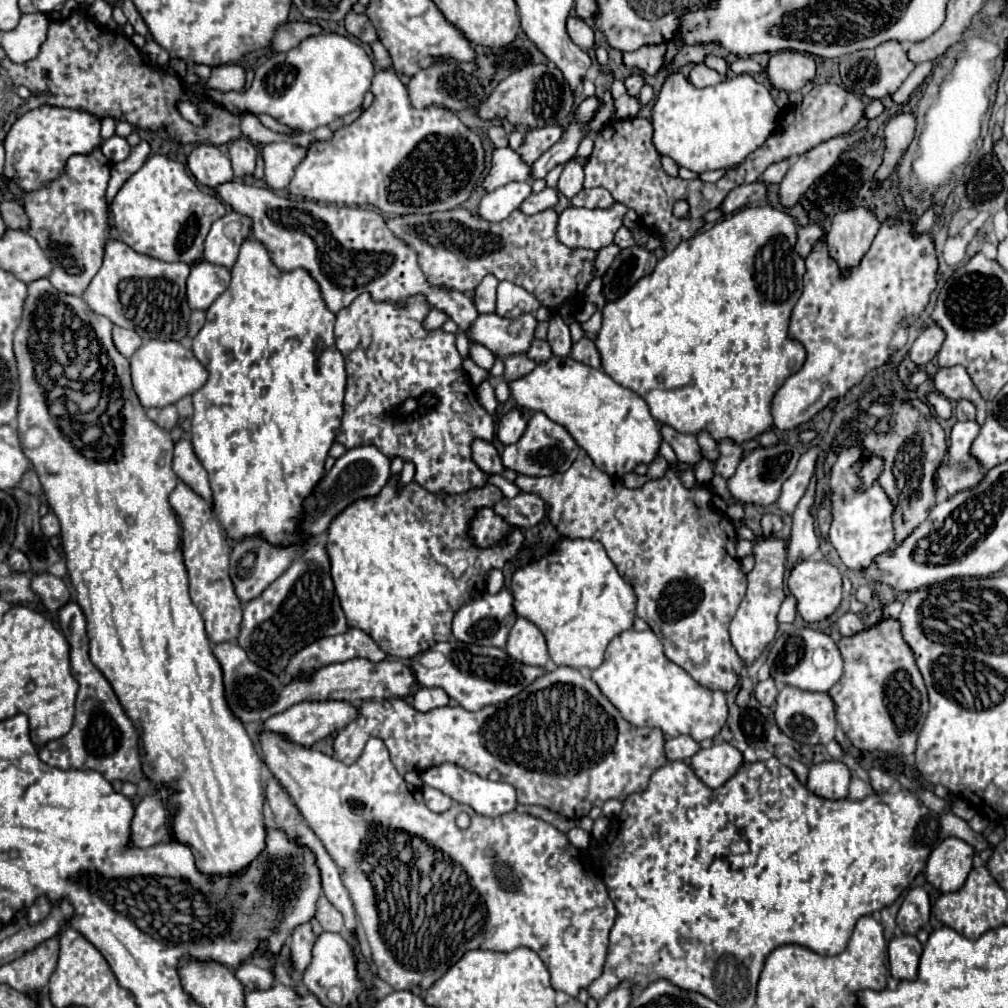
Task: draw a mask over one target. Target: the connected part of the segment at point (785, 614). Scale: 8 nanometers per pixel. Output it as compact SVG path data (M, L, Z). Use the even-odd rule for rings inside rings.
M786 596L786 600L780 606L780 612L778 612L778 622L790 624L790 622L794 622L794 618L796 618L796 600L794 600L794 596Z

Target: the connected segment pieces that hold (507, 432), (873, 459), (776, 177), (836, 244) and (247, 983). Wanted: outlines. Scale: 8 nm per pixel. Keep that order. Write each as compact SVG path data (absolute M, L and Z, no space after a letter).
M516 406L516 408L510 410L508 414L504 414L504 416L500 418L498 432L496 432L498 440L500 440L502 444L506 444L506 446L518 442L520 436L522 436L522 432L526 430L526 424L528 424L530 416L532 416L532 412L526 410L526 408L520 408L520 406Z
M870 454L870 456L866 458L866 464L864 464L862 472L860 472L860 478L862 478L864 488L866 488L866 486L870 486L870 484L872 484L872 480L876 480L876 478L880 476L880 472L882 472L882 460L880 460L878 456Z
M782 160L782 162L776 162L776 164L770 164L770 168L766 168L766 172L762 174L762 180L766 184L772 184L772 182L780 182L784 178L788 170L788 160Z
M866 208L846 210L832 218L832 226L826 236L828 254L838 264L842 276L846 276L850 268L860 264L878 228L878 218Z
M252 962L242 964L234 976L244 984L246 990L268 990L274 986L274 974L266 968L260 968Z

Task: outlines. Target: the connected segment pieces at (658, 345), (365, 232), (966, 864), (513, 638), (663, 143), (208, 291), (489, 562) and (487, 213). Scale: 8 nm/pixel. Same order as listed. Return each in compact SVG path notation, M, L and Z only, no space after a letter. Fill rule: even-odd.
M756 206L756 208L744 208L730 218L724 218L714 228L696 234L690 240L684 240L678 244L670 254L666 254L654 268L652 274L638 280L634 288L630 288L620 300L610 302L604 306L602 312L602 328L596 338L596 348L602 356L602 366L608 376L612 376L618 384L632 388L638 396L642 396L650 408L650 414L668 426L672 426L678 432L690 432L696 434L700 430L708 430L714 440L732 438L736 444L742 444L746 440L756 438L764 430L772 426L772 414L770 414L770 402L774 392L780 388L780 384L798 372L806 360L806 350L798 340L788 338L788 324L794 304L798 302L802 294L802 276L806 274L804 260L796 254L796 218L790 216L784 210L778 210L774 206Z
M236 180L220 184L214 192L232 206L234 212L252 220L252 236L272 254L274 264L284 270L304 268L320 284L322 296L332 312L346 308L362 292L370 292L378 302L400 302L414 294L424 294L430 306L444 310L462 332L468 332L478 310L474 302L456 290L432 288L416 260L416 252L402 244L388 228L386 218L364 208L332 206L314 200L290 200L268 188L248 186Z
M946 838L926 862L926 880L940 892L956 892L972 870L974 848L960 838Z
M518 616L510 634L508 634L508 644L506 644L506 652L528 666L546 666L548 662L548 650L546 650L546 640L540 632L540 628Z
M680 72L668 74L654 110L654 146L676 164L696 174L740 164L750 152L760 148L780 124L782 108L776 106L770 90L750 74L728 78L716 86L694 88Z
M196 262L186 280L186 300L192 310L208 310L210 304L228 288L230 270L210 262Z
M392 476L386 488L376 498L366 498L350 504L328 528L326 548L332 562L332 580L336 594L340 598L342 610L346 614L346 622L350 628L360 628L390 656L396 658L412 658L436 642L446 642L452 638L450 620L458 608L474 600L478 594L486 592L486 574L494 568L504 568L504 564L516 556L518 548L524 542L524 534L520 530L512 532L510 544L504 548L488 548L478 550L468 538L468 524L480 506L494 506L504 498L502 490L494 484L488 484L478 490L470 490L458 496L434 494L422 488L416 482L404 486L400 496L396 494L398 476Z
M510 182L502 188L496 188L494 192L488 192L478 208L478 216L482 216L488 222L500 222L506 216L510 216L512 210L516 210L522 200L526 200L532 194L532 186L528 182Z

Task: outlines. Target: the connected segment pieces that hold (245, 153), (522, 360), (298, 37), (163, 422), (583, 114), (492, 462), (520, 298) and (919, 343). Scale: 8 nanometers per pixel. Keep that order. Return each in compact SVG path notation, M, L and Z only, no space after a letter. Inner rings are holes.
M238 138L234 142L230 142L228 146L228 156L232 162L232 170L236 178L242 176L250 176L256 168L256 144L252 144L248 138Z
M522 352L522 354L512 354L512 356L508 356L508 358L504 360L504 364L506 364L506 372L504 372L504 378L506 378L506 380L522 378L522 376L526 376L528 372L532 372L534 366L536 366L536 362L530 360L524 352Z
M286 22L276 30L270 44L278 52L288 52L290 48L296 48L302 40L306 40L306 36L316 36L322 30L324 28L320 24L312 22Z
M164 406L164 408L150 408L146 410L150 420L154 420L160 428L172 430L178 424L178 412L176 406Z
M590 96L590 98L586 98L586 100L584 100L584 102L580 102L580 106L576 108L574 120L576 120L576 122L588 122L588 120L592 118L592 114L596 112L598 104L600 104L600 100L598 100L596 96Z
M474 440L472 444L472 456L474 456L474 462L488 474L502 474L504 472L504 464L502 464L502 458L496 450L494 444L490 442L484 442L484 440Z
M502 280L498 284L498 300L496 300L496 314L504 318L516 318L526 312L534 312L540 308L540 300L532 294L526 292L518 284L510 284Z
M928 326L918 338L916 342L912 344L910 348L910 358L922 368L926 366L940 350L944 342L944 332L938 328L938 326Z

